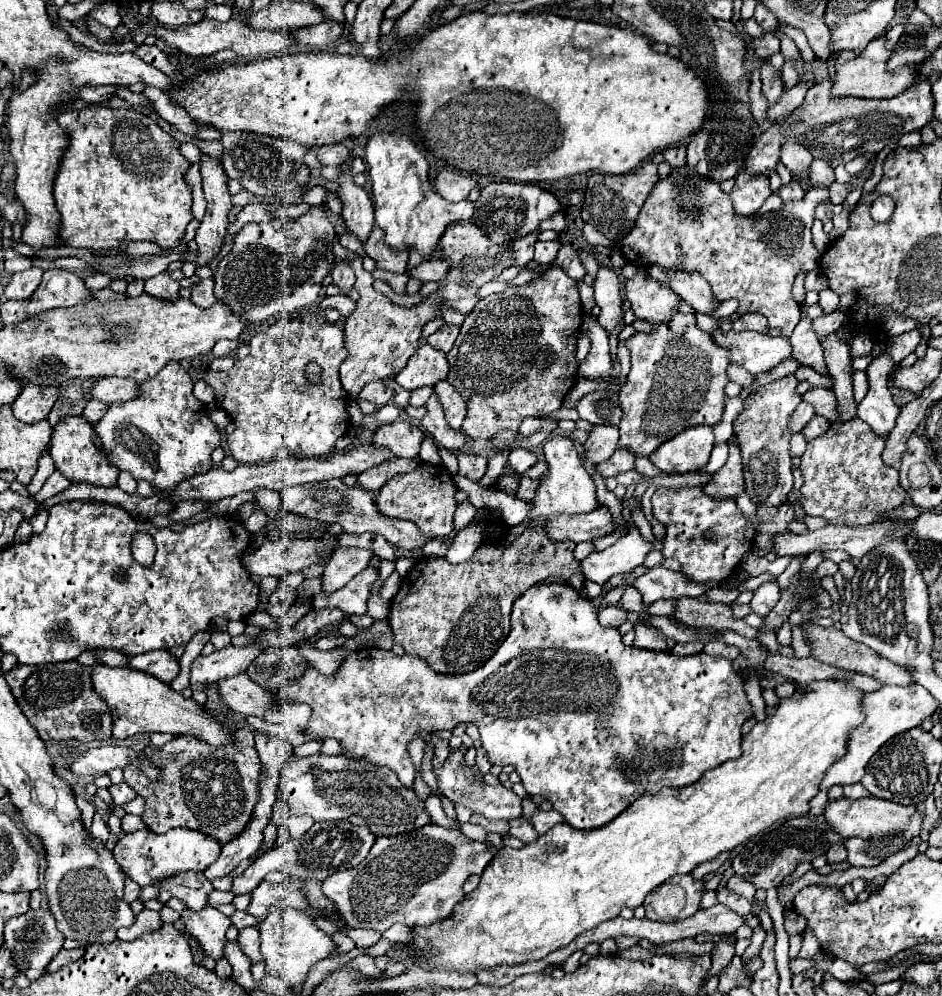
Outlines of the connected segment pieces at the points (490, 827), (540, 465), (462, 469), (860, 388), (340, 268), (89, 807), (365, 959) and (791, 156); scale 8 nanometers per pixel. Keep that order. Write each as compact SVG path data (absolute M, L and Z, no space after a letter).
M472 814L472 820L470 820L472 824L478 824L478 826L482 826L484 830L488 830L488 832L498 832L498 834L508 834L508 822L502 822L502 820L498 820L498 822L490 822L490 820L486 820L486 818L482 818L482 816L476 816L476 814Z
M539 461L537 464L532 466L532 468L529 468L526 470L526 472L522 474L518 474L520 476L520 479L523 477L530 477L532 479L540 479L543 477L548 470L548 465L545 461Z
M458 454L458 474L478 482L486 472L486 460L476 454Z
M854 372L854 402L858 404L864 396L866 396L866 390L868 390L868 380L866 380L866 374L862 372Z
M342 260L342 262L336 262L334 264L334 270L332 270L332 284L336 284L340 288L340 294L348 296L352 286L356 282L356 276L348 264L348 260Z
M84 796L76 798L76 804L78 804L78 808L82 810L82 822L84 822L84 828L90 830L90 826L92 826L92 816L94 816L94 812L96 812L94 804L92 804L88 798L84 798Z
M358 956L358 958L354 958L354 960L350 962L350 968L354 968L356 972L360 972L360 974L364 974L364 976L368 976L368 978L376 978L376 976L382 974L382 972L376 968L374 958L370 958L370 956Z
M792 138L782 146L782 158L780 160L792 174L796 174L800 178L800 176L810 174L810 166L812 166L814 158L802 144L798 144L798 140Z

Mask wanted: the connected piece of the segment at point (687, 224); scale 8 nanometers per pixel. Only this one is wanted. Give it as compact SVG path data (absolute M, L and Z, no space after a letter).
M686 166L672 172L668 178L658 180L652 194L648 196L636 226L632 232L620 240L620 252L622 256L634 264L634 266L650 266L658 264L664 268L676 266L684 270L696 270L700 272L708 284L712 286L712 294L720 300L738 300L738 314L758 312L766 316L770 328L782 330L784 338L790 338L796 324L800 322L800 306L792 300L792 284L794 278L804 272L818 268L820 252L816 250L812 242L812 222L814 222L814 210L820 202L828 202L828 186L812 186L808 194L798 202L788 202L780 210L774 210L762 218L746 218L738 216L732 210L730 196L720 190L720 184L708 182L706 178L690 178L686 174Z

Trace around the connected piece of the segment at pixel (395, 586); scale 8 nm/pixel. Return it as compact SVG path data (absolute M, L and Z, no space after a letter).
M394 570L385 581L380 591L380 597L385 602L389 603L394 599L399 590L402 579L403 578L397 573L397 571Z

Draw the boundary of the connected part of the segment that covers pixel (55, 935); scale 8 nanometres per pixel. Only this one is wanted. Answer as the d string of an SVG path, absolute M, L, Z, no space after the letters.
M48 908L28 910L26 914L22 914L18 918L10 918L6 922L4 946L12 950L18 972L24 972L30 980L38 980L44 974L46 964L62 950L62 942L64 942L64 936L58 932L56 920Z

